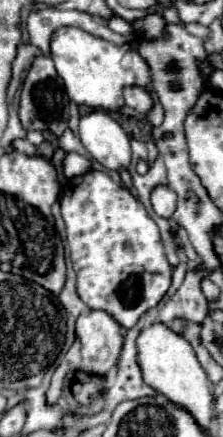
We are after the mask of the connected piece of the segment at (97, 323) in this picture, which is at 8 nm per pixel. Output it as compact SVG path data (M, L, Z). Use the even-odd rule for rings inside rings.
M93 309L93 311L87 311L83 313L79 319L77 319L77 331L75 331L75 343L71 345L71 349L67 351L67 355L63 357L63 361L59 363L57 371L53 373L53 379L51 379L51 387L47 391L47 401L49 403L55 403L61 395L61 387L63 387L63 381L67 375L75 373L75 371L87 371L87 373L95 373L95 375L105 375L113 365L115 361L119 359L119 353L121 353L121 347L123 347L123 335L121 335L121 325L115 321L113 315L109 315L107 311L101 311L101 309Z

